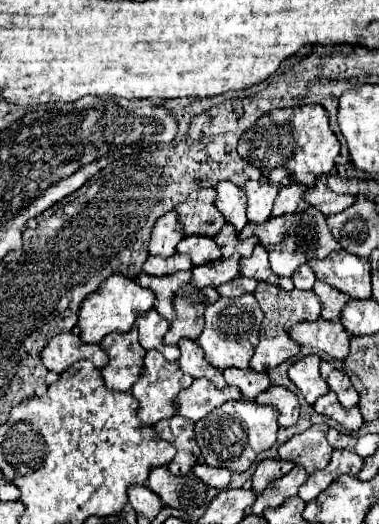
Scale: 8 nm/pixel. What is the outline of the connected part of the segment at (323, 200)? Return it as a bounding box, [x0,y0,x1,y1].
[304,181,354,215]

